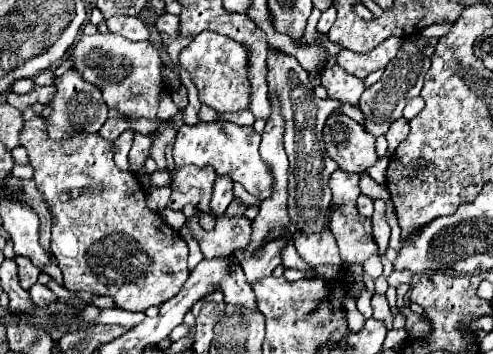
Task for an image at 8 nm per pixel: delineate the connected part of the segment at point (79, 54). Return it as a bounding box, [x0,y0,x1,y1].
[72,33,164,121]

